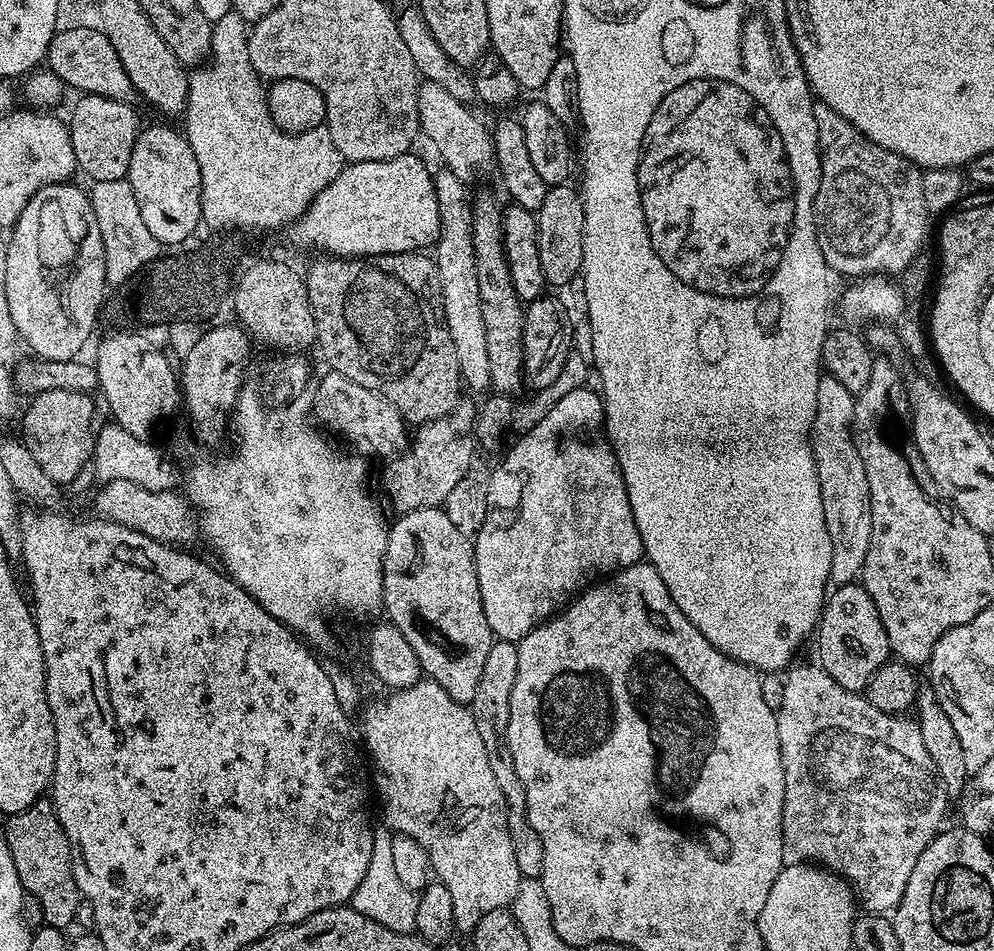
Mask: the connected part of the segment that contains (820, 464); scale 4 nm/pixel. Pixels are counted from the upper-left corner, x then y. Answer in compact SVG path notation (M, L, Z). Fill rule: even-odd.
M824 374L818 382L816 417L812 423L812 453L816 459L818 482L822 490L822 514L830 534L833 585L853 583L863 573L866 550L870 550L872 515L870 514L870 482L866 482L866 466L858 454L852 437L852 415L856 401L854 394L838 382L838 378Z

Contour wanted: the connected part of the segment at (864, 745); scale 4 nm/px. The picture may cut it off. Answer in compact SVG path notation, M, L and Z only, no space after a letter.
M819 663L798 664L787 669L788 677L776 708L786 778L782 814L785 865L811 862L823 866L848 881L855 899L861 905L864 903L865 913L891 913L900 905L922 850L941 831L949 794L941 784L915 719L904 720L908 718L878 710L867 695L838 686Z

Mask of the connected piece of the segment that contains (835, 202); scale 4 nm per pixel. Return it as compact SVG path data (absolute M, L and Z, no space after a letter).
M817 102L814 106L814 118L818 122L818 142L820 143L820 185L816 195L816 233L818 234L818 246L822 250L822 258L826 258L829 269L833 273L841 272L847 278L865 278L868 276L896 278L906 270L910 262L925 247L924 239L928 236L928 221L930 215L926 208L926 201L922 196L923 171L911 164L906 158L870 142L855 128L838 110L830 110L830 106Z

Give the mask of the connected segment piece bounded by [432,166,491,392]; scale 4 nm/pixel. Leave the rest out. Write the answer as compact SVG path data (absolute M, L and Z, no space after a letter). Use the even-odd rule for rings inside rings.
M439 168L439 171L433 173L433 184L435 197L438 198L440 228L432 256L438 266L443 313L446 314L447 329L454 338L454 348L457 351L461 379L465 387L484 392L491 385L490 360L481 296L478 294L477 260L473 244L474 204L467 190L467 183L458 179L449 168Z

